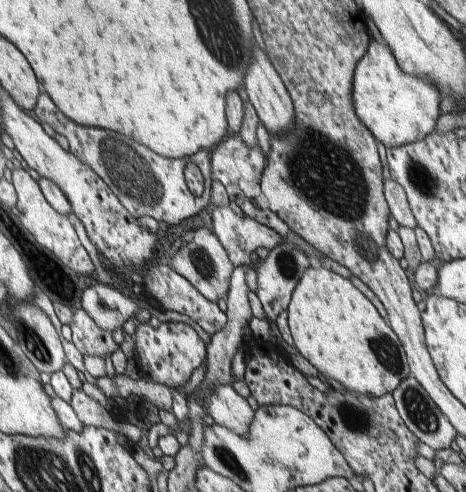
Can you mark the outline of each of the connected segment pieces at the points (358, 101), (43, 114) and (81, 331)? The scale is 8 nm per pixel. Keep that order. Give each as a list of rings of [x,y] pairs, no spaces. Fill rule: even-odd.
[[[370,40],[370,49],[356,67],[353,76],[353,102],[357,116],[386,148],[425,140],[436,128],[440,114],[440,94],[430,80],[405,72],[388,44]]]
[[[44,90],[41,92],[37,108],[34,108],[34,114],[38,123],[49,124],[56,134],[67,138],[70,144],[70,154],[96,172],[104,180],[104,184],[114,192],[114,196],[125,206],[125,209],[129,210],[130,215],[136,219],[150,216],[156,221],[172,226],[180,224],[186,218],[192,218],[194,214],[198,214],[200,210],[208,206],[208,198],[210,198],[214,182],[210,174],[210,152],[202,150],[184,158],[159,156],[152,149],[134,141],[132,137],[102,128],[76,124],[57,108]],[[190,162],[196,164],[202,172],[205,181],[202,196],[194,196],[192,190],[189,189],[188,182],[184,180],[184,168],[187,168]]]
[[[82,308],[72,314],[70,322],[72,343],[82,355],[100,357],[102,359],[118,350],[112,332],[98,328],[98,324],[86,314]]]

